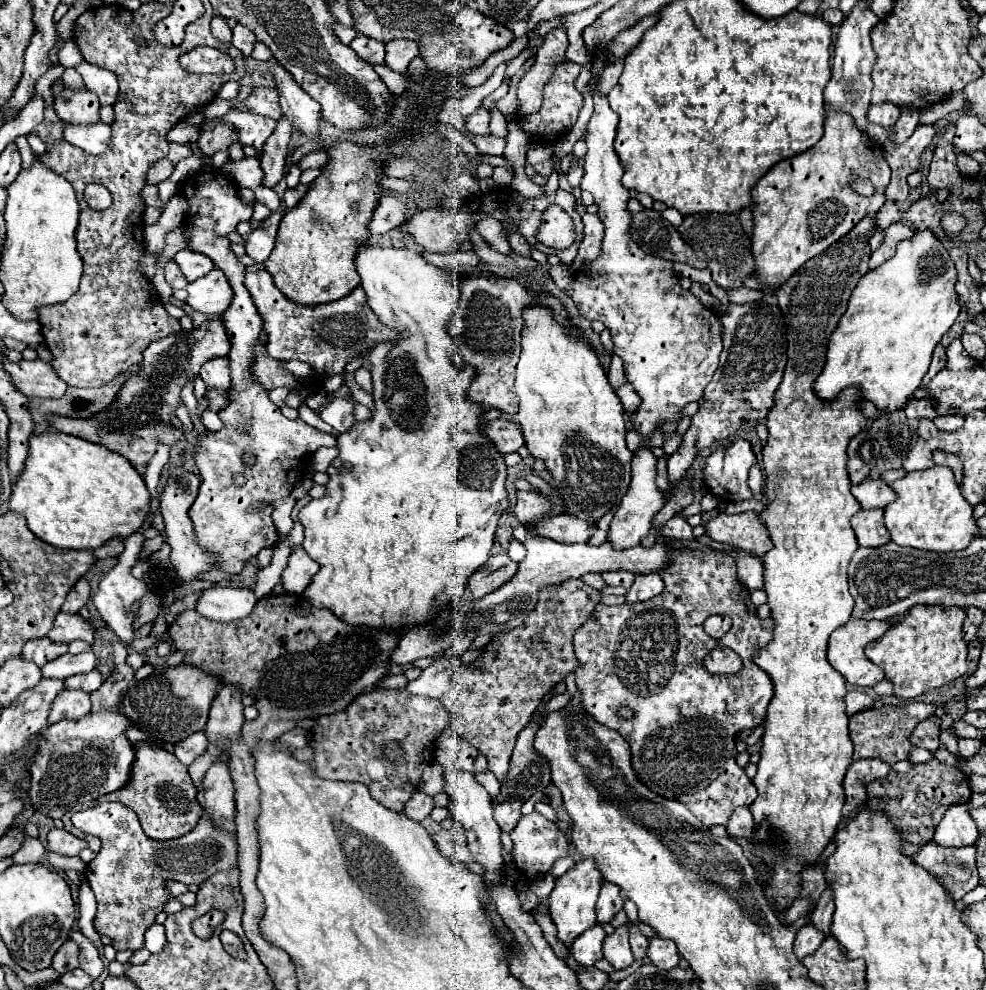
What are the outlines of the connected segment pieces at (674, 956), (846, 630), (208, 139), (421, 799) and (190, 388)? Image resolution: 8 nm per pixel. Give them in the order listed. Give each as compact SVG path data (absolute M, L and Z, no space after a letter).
M649 938L647 958L653 966L657 966L663 972L679 964L679 954L673 940L663 940L663 938Z
M849 620L847 624L843 624L841 628L837 628L831 638L829 638L829 664L845 678L845 682L855 684L855 686L863 686L863 688L873 688L877 682L881 682L885 678L885 674L881 672L881 668L877 668L873 662L869 662L865 658L865 646L873 640L877 640L885 630L889 628L889 622L881 622L881 620Z
M211 120L211 122L205 122L201 130L199 148L207 156L213 156L219 150L227 150L235 140L237 140L237 128L229 128L225 120Z
M417 790L417 792L413 792L413 796L407 800L407 804L405 804L405 814L409 816L409 818L413 818L413 820L417 820L417 822L421 822L423 818L427 818L429 814L431 814L431 810L435 808L435 804L433 804L433 798L429 796L429 794L425 794L425 792L421 792L421 790Z
M189 381L182 389L181 398L189 409L190 413L193 413L194 409L197 409L198 403L194 395L194 381Z

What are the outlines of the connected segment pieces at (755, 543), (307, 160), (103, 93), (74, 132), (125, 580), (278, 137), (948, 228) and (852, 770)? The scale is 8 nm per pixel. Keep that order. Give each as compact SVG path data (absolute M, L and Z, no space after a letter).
M753 512L725 514L711 518L705 524L705 534L717 542L731 544L739 550L763 556L773 548L765 524Z
M319 150L319 152L313 152L313 154L307 154L301 162L299 162L299 166L305 170L305 168L323 168L323 166L327 166L329 164L329 160L331 160L331 156L329 156L329 152L327 150Z
M87 62L77 64L75 70L83 76L85 86L99 96L101 106L111 106L115 102L117 92L119 92L119 84L117 84L117 76L113 72L91 66Z
M97 122L97 124L65 124L63 140L85 150L87 154L99 156L111 144L111 128L103 122Z
M131 534L129 538L125 538L125 550L123 550L123 554L119 556L117 566L115 566L111 572L107 572L107 576L101 580L97 592L95 592L93 598L91 598L93 604L95 604L95 608L99 610L101 618L105 620L105 624L119 636L119 640L123 640L123 642L127 642L127 644L133 642L133 620L135 620L135 616L133 616L133 612L131 612L131 604L137 602L137 600L141 600L141 598L145 596L145 592L147 592L145 582L137 580L137 578L131 574L131 568L133 568L133 564L137 562L137 554L141 552L143 540L145 540L145 538L143 538L141 534Z
M281 118L277 124L277 130L267 140L267 144L263 146L263 152L259 156L261 168L265 172L263 186L273 188L285 176L285 158L289 154L289 150L287 150L289 140L291 140L291 122L287 118Z
M955 212L953 214L945 214L943 220L941 220L941 226L943 226L943 230L947 234L955 234L965 226L965 218L961 214L955 214Z
M857 760L849 766L845 782L843 782L843 788L847 794L847 802L843 806L843 818L847 822L849 822L849 818L855 818L855 812L859 810L859 806L865 804L865 800L867 800L865 786L875 778L887 776L889 770L891 770L891 766L881 760Z

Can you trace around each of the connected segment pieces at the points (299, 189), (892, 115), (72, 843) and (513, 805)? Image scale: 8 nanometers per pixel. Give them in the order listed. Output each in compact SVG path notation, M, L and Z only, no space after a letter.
M297 184L295 188L287 188L285 194L283 194L285 206L287 206L289 210L291 210L293 206L297 206L297 202L305 196L305 192L307 192L307 186L305 186L305 184Z
M871 104L867 118L875 124L891 128L895 124L895 120L899 118L899 112L901 112L901 108L893 108L893 104L877 104L877 106Z
M53 828L47 834L47 844L49 844L51 852L63 854L63 856L75 856L83 848L87 848L87 842L83 838L77 838L73 834L69 834L67 830L57 830L57 828Z
M505 800L503 804L497 804L497 806L495 806L493 818L497 820L497 824L499 824L499 828L501 828L503 832L509 834L509 832L517 826L517 822L519 822L519 818L521 818L521 812L519 812L521 804L523 804L523 802L519 802L519 800Z

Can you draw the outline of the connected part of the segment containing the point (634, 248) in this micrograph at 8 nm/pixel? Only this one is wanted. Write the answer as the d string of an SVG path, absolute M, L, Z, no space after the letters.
M595 92L595 112L591 116L591 122L587 126L587 156L585 156L585 176L581 182L581 190L591 192L597 204L597 216L603 222L605 238L601 244L601 256L579 270L575 280L565 288L567 296L575 302L579 308L579 314L593 322L599 320L605 324L605 328L613 336L613 352L623 358L625 362L625 376L627 380L637 388L639 396L643 398L639 410L635 416L631 416L635 430L639 430L643 436L649 436L653 430L661 428L661 420L667 422L677 420L681 408L693 400L701 400L705 386L713 378L713 372L719 364L721 354L721 320L707 310L689 290L683 290L679 286L679 278L673 274L673 264L669 260L645 254L629 236L629 224L631 224L631 212L627 210L629 192L621 186L621 162L615 154L613 140L615 140L615 128L617 128L617 114L611 110L605 96Z

